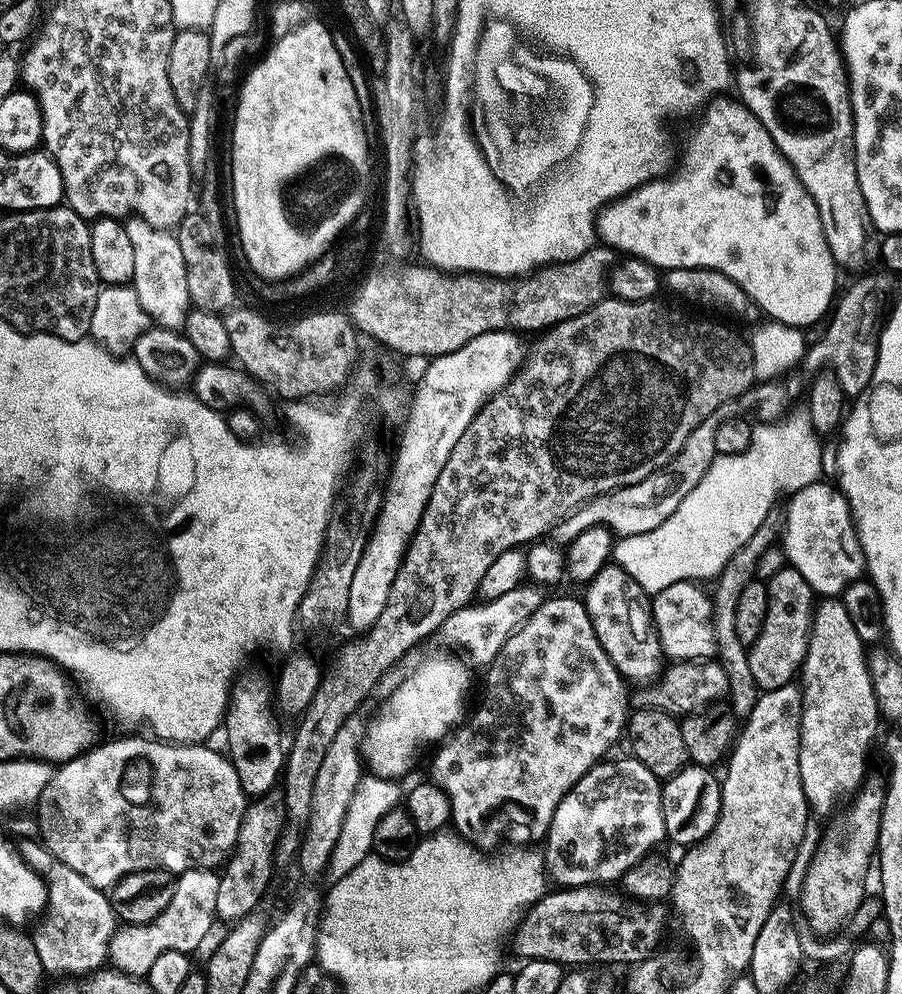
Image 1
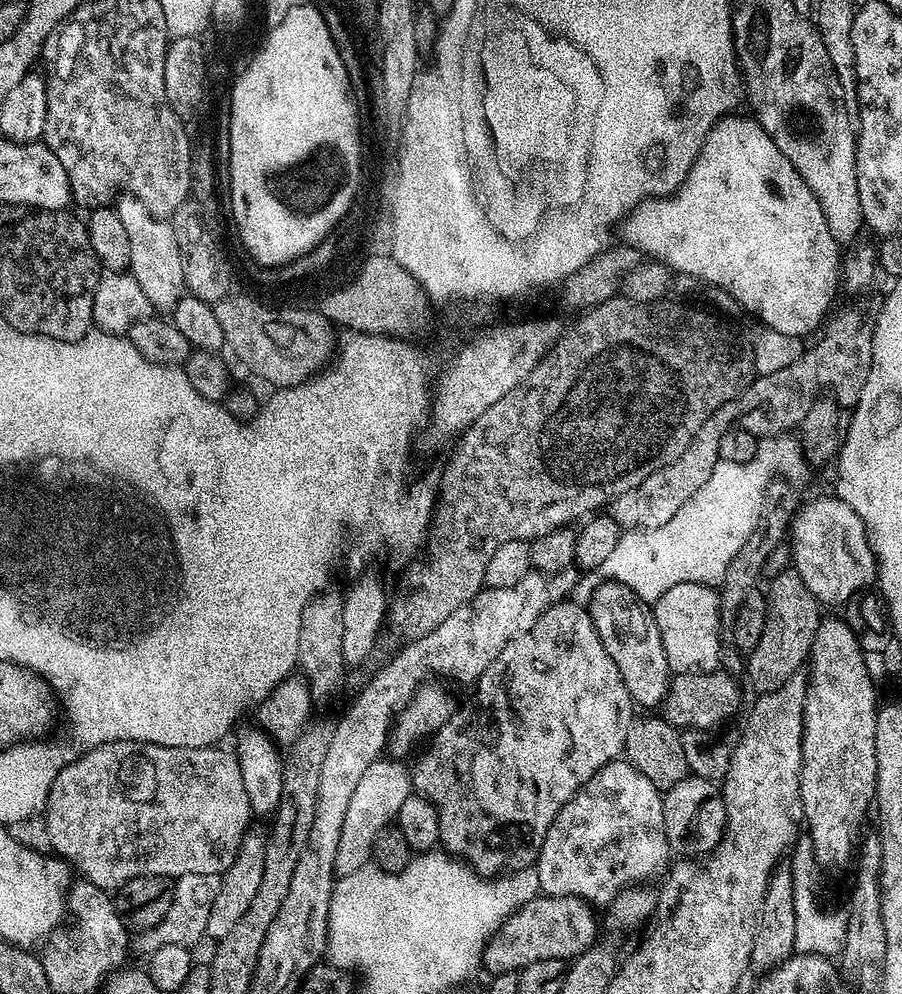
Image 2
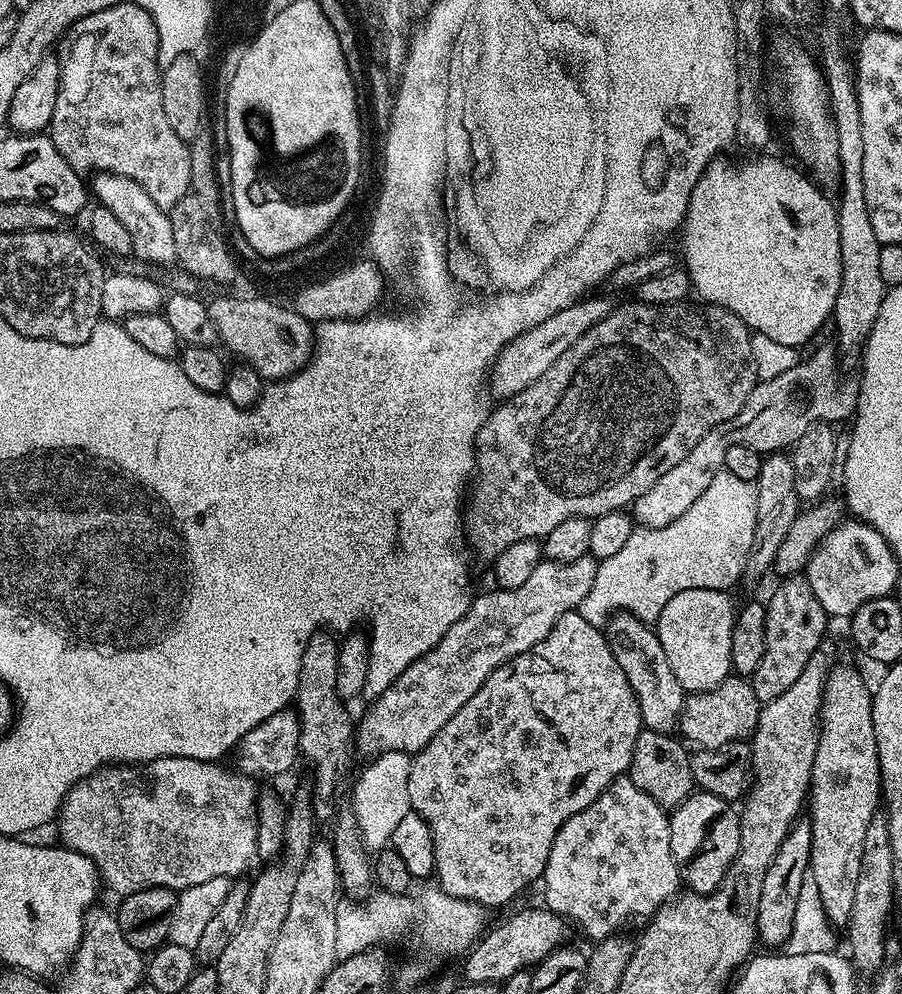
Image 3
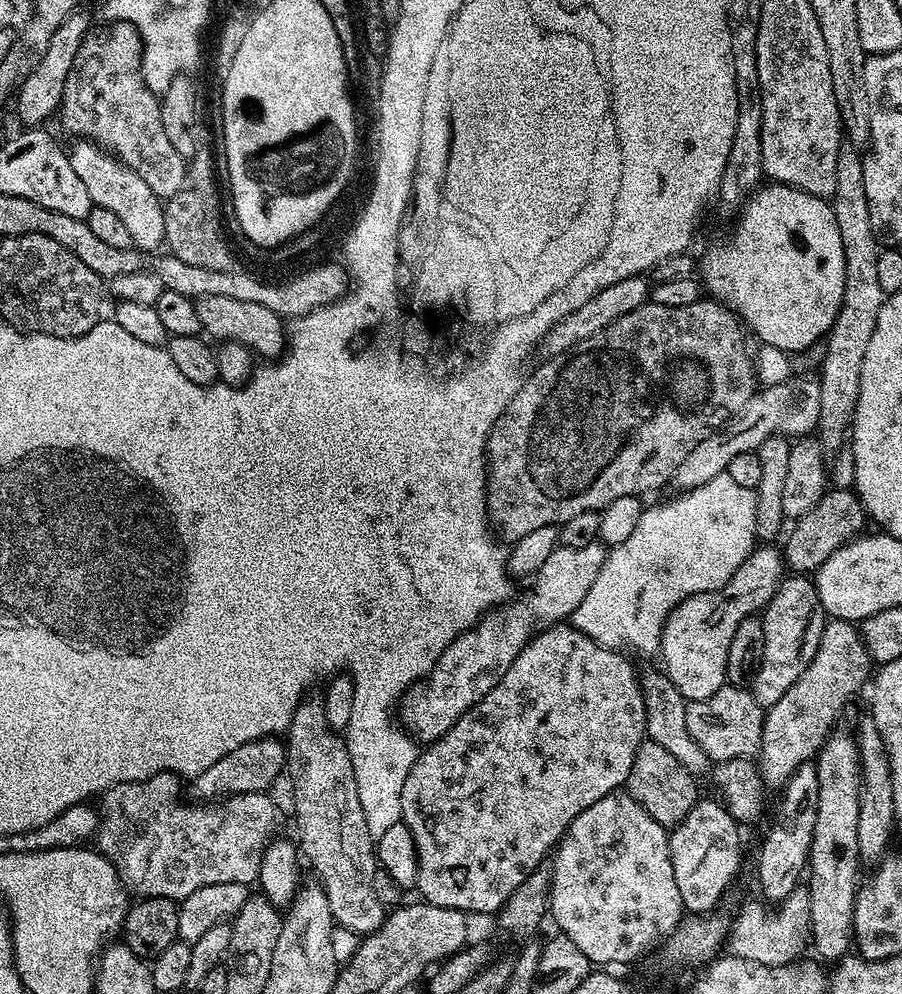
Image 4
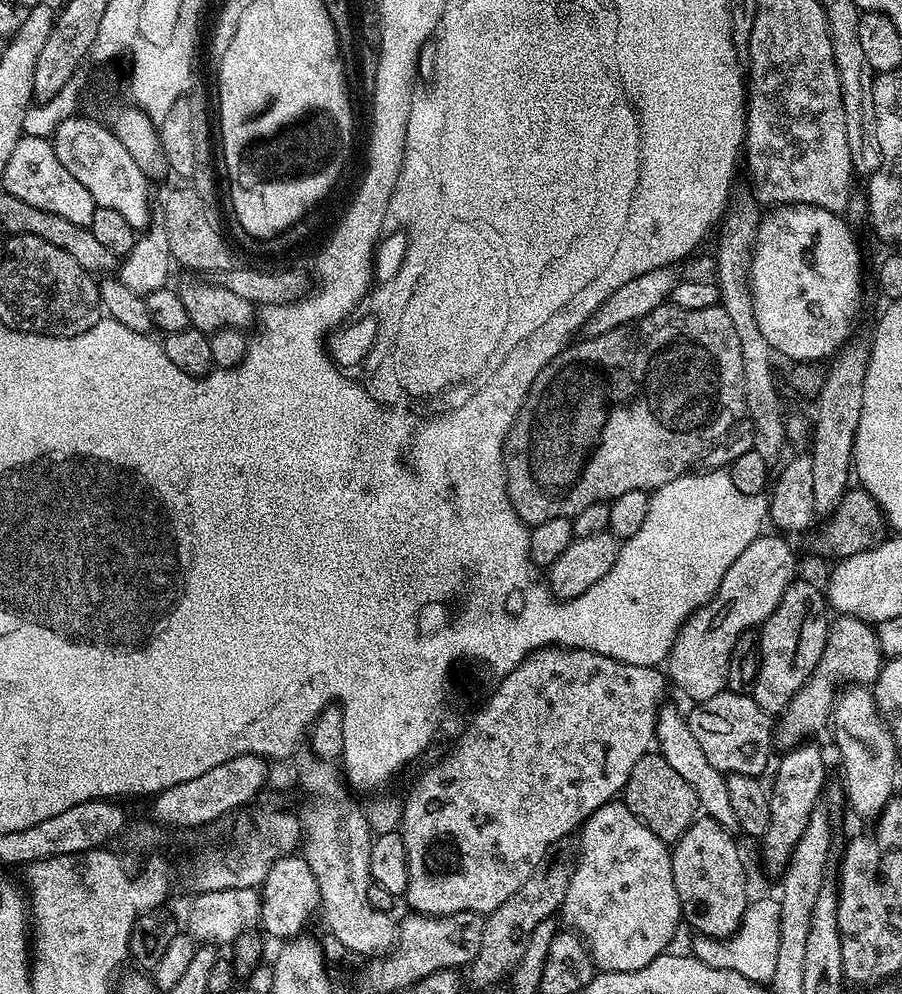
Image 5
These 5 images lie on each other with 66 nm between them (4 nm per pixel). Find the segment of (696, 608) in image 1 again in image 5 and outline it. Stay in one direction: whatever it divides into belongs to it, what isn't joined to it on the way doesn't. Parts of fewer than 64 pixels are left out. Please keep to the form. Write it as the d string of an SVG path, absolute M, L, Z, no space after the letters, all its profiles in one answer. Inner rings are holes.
M761 534L734 558L734 566L726 570L726 578L716 593L692 614L676 635L666 661L666 676L692 702L709 700L714 694L725 691L730 650L734 650L742 634L759 629L764 620L774 614L778 602L782 602L782 594L786 594L786 586L797 579L796 552L784 541L787 539L783 535L775 535Z

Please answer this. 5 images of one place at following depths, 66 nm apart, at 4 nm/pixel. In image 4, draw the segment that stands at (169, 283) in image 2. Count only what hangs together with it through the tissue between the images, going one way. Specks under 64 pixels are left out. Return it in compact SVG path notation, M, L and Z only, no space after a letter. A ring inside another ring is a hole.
M83 138L73 144L76 145L68 152L70 166L74 166L74 174L78 174L78 179L85 184L93 205L112 211L123 222L130 233L132 247L142 252L155 253L159 249L156 247L165 243L166 234L161 197L156 196L154 190L150 190L150 186L146 186L146 182L142 182L134 170L130 170L130 166L123 164L100 145Z

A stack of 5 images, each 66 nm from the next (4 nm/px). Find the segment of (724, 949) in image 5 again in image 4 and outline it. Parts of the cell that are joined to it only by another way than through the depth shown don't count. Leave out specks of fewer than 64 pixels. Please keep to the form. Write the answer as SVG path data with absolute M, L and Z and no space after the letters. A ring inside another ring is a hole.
M797 890L790 893L788 899L779 905L780 912L772 913L767 903L748 904L741 910L737 920L733 921L730 939L726 948L729 953L750 962L758 962L762 966L783 968L785 964L793 963L803 948L810 944L810 902L808 893Z

